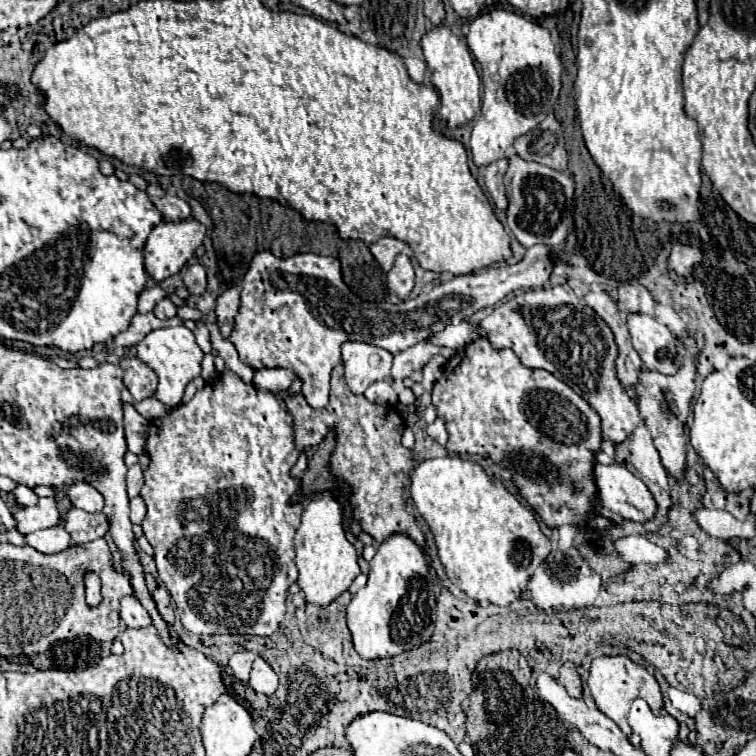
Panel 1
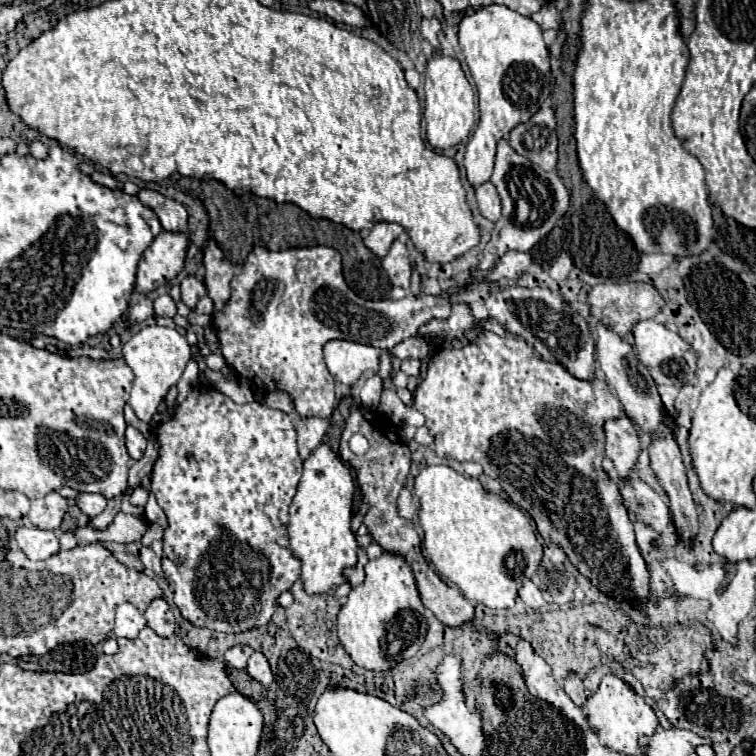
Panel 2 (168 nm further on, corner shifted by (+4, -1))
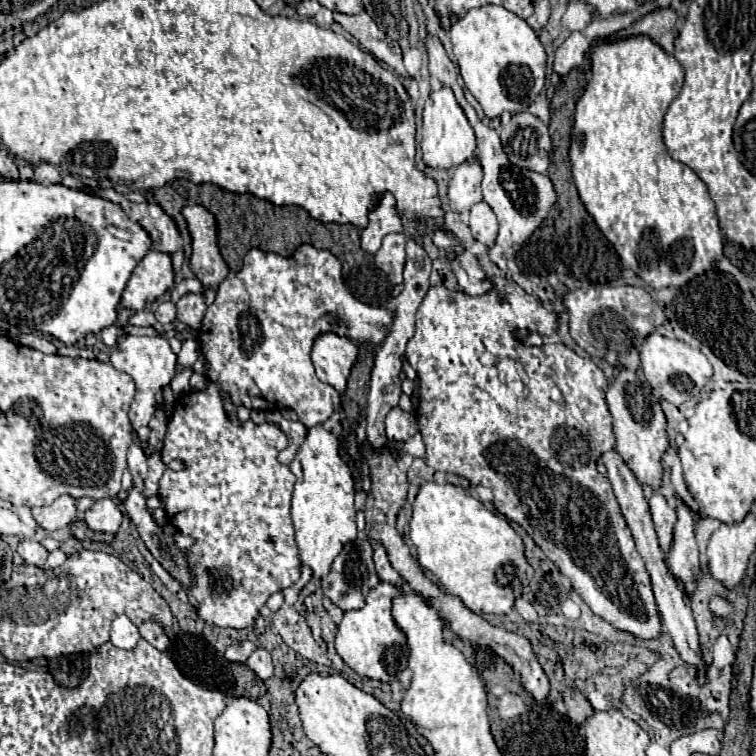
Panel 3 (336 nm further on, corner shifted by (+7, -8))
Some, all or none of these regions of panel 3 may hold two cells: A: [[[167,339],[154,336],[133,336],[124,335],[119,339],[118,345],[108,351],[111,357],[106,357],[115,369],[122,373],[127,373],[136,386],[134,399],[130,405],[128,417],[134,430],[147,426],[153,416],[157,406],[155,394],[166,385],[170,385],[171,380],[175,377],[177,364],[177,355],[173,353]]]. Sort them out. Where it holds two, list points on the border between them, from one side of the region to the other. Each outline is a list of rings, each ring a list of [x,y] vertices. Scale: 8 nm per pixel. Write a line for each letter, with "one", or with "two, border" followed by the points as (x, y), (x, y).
A: one

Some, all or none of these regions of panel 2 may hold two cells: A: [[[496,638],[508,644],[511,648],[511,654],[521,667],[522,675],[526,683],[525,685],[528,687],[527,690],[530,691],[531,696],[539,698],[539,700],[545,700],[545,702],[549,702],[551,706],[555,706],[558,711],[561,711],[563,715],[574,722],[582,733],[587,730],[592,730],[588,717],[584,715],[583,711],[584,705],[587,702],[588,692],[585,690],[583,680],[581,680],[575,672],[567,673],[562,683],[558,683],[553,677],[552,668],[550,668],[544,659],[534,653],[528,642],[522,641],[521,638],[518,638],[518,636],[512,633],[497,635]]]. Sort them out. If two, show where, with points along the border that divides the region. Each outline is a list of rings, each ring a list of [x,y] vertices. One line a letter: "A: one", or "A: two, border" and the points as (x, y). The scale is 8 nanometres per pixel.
A: two, border (562, 683), (562, 689), (565, 693), (576, 704), (583, 707)

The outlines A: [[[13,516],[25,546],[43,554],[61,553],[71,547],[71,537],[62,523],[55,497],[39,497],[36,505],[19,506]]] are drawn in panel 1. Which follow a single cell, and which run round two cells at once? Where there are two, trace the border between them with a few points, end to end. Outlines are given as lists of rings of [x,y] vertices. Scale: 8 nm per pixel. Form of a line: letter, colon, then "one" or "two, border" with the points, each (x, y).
A: two, border (61, 523), (38, 528), (23, 535)

